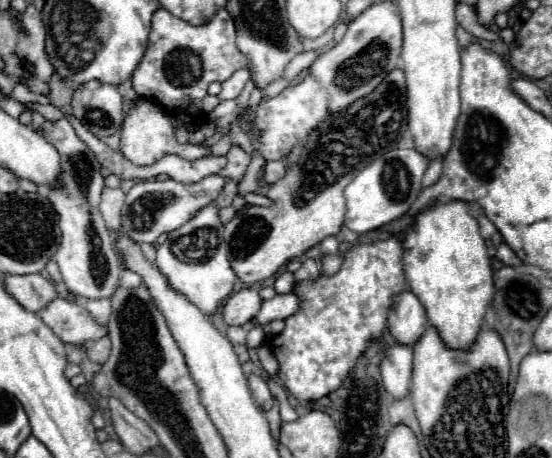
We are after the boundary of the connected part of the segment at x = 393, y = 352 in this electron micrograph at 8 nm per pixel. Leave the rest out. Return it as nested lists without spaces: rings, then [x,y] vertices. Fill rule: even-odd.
[[[394,344],[384,352],[382,364],[382,384],[386,392],[394,400],[402,400],[410,392],[410,378],[412,378],[412,348]]]

